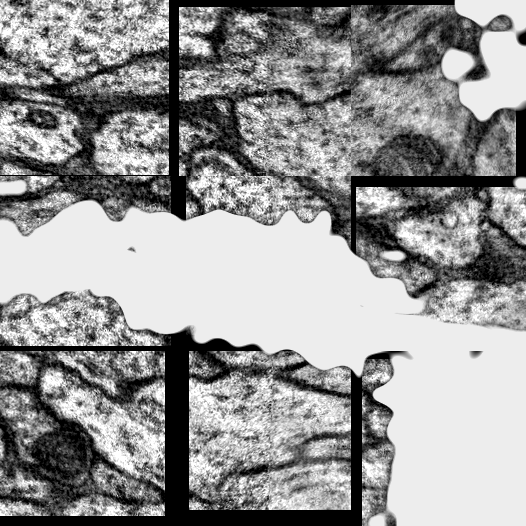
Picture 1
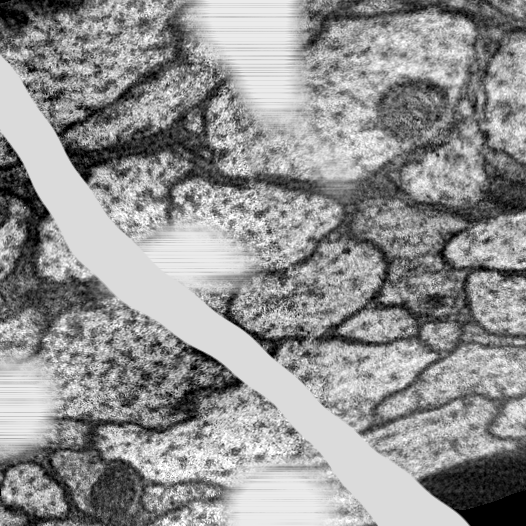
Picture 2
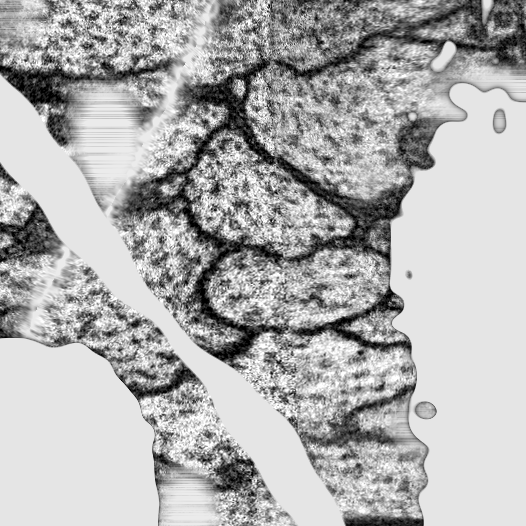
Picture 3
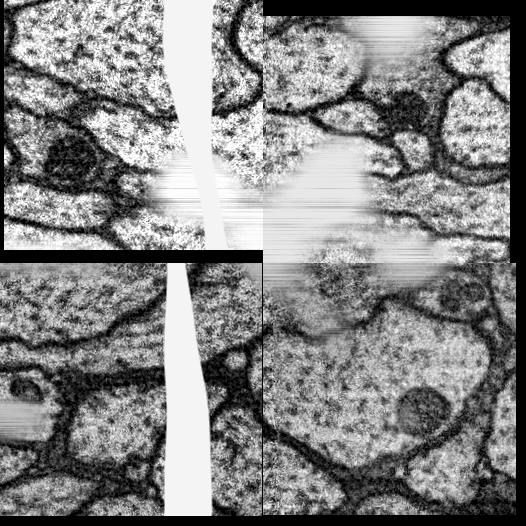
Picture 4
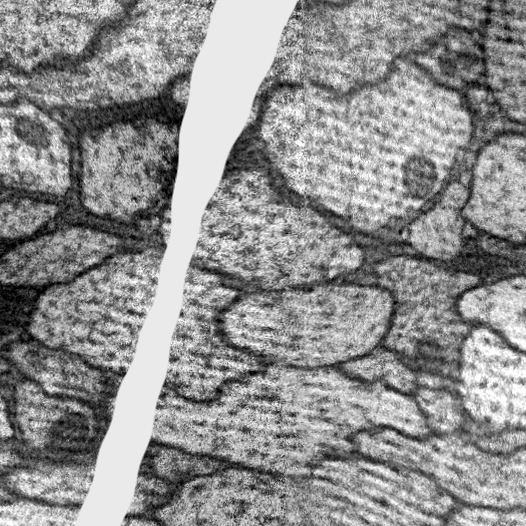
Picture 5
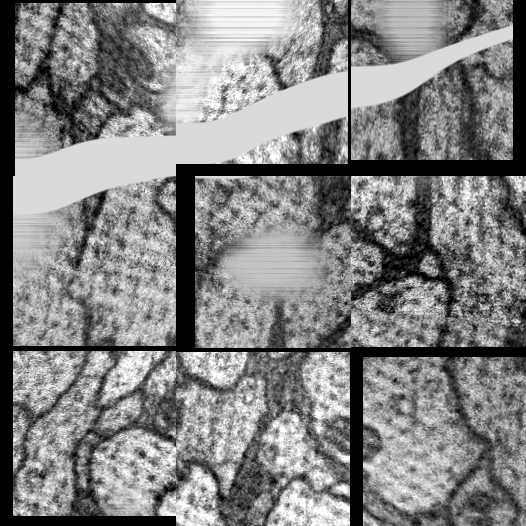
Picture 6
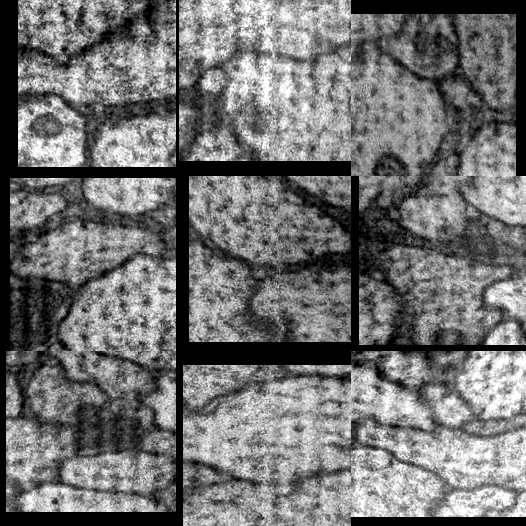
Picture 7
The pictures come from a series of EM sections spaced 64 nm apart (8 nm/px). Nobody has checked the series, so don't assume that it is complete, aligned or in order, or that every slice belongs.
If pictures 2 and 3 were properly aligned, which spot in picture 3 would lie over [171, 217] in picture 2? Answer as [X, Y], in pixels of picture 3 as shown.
[200, 159]

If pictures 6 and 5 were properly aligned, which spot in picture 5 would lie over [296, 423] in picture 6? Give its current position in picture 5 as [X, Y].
[415, 223]

